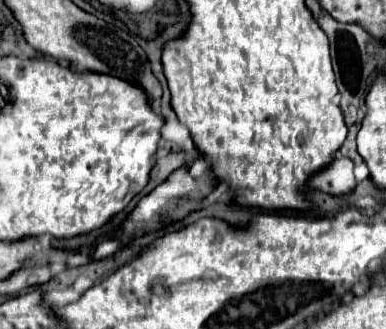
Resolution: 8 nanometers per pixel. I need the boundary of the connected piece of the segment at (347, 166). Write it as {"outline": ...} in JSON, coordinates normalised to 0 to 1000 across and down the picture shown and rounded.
{"outline":[[[876,474],[860,505],[850,505],[850,517],[834,517],[829,529],[808,535],[798,547],[803,578],[824,578],[839,590],[860,590],[860,596],[891,596],[922,578],[927,547],[917,541],[917,498],[912,486]]]}

